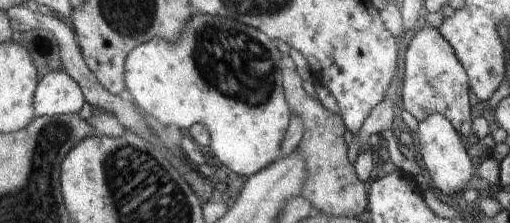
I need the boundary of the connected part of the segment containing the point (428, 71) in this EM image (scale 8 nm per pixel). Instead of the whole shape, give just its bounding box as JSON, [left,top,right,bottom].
[403,25,473,136]

